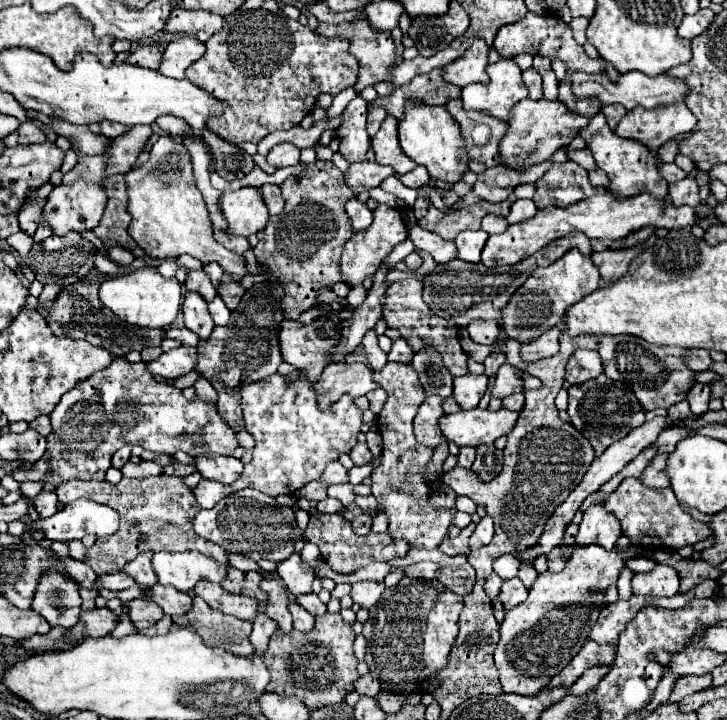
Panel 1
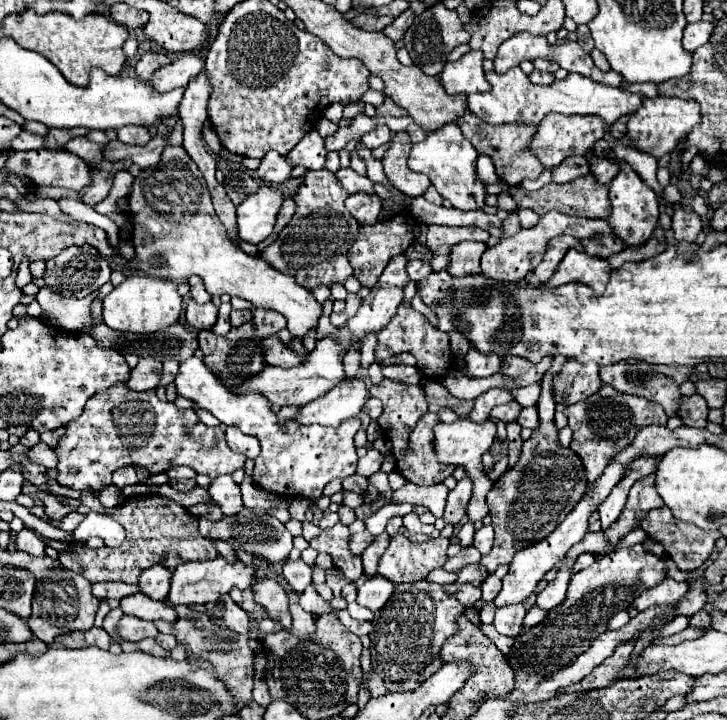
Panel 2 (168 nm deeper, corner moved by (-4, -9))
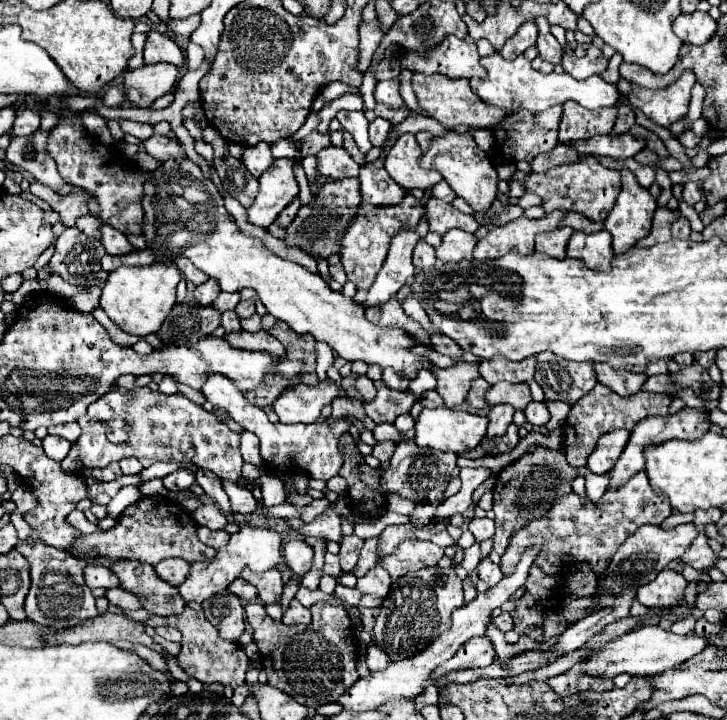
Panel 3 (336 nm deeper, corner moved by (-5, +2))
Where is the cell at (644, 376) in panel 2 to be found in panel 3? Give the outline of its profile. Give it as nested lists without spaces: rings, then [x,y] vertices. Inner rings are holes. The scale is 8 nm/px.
[[[594,363],[594,371],[598,377],[598,383],[606,385],[614,393],[618,393],[620,397],[628,397],[628,395],[638,393],[640,387],[644,385],[644,381],[648,379],[646,375],[630,373],[628,369],[614,369],[608,363]]]

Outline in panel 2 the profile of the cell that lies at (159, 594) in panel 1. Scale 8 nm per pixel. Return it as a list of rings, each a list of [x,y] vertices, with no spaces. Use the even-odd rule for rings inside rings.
[[[141,592],[123,598],[121,608],[125,614],[131,614],[131,616],[137,616],[143,620],[151,620],[151,622],[165,620],[169,624],[177,622],[177,612],[175,612],[173,604],[165,604],[163,600],[151,600],[149,596],[145,596]]]

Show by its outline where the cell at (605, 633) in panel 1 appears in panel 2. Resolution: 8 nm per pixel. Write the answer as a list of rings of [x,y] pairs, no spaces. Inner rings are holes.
[[[627,640],[627,642],[621,642],[615,652],[603,662],[599,664],[589,676],[585,676],[581,682],[565,688],[565,692],[583,692],[583,690],[593,690],[593,688],[605,688],[607,684],[611,684],[613,680],[617,680],[617,674],[619,674],[619,668],[625,666],[625,662],[629,660],[631,652],[633,652],[633,646],[635,642],[633,640]]]

